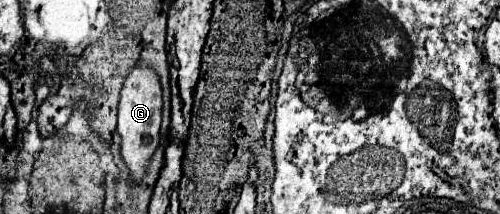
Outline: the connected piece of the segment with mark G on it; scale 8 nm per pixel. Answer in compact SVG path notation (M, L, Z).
M137 66L137 68L129 70L129 74L123 82L123 90L121 90L117 130L121 134L121 156L127 162L127 168L129 168L129 174L133 180L143 178L149 158L153 156L155 148L161 142L161 136L159 136L161 106L163 106L161 96L163 96L161 80L159 80L159 74L155 74L155 70L145 68L145 66Z

